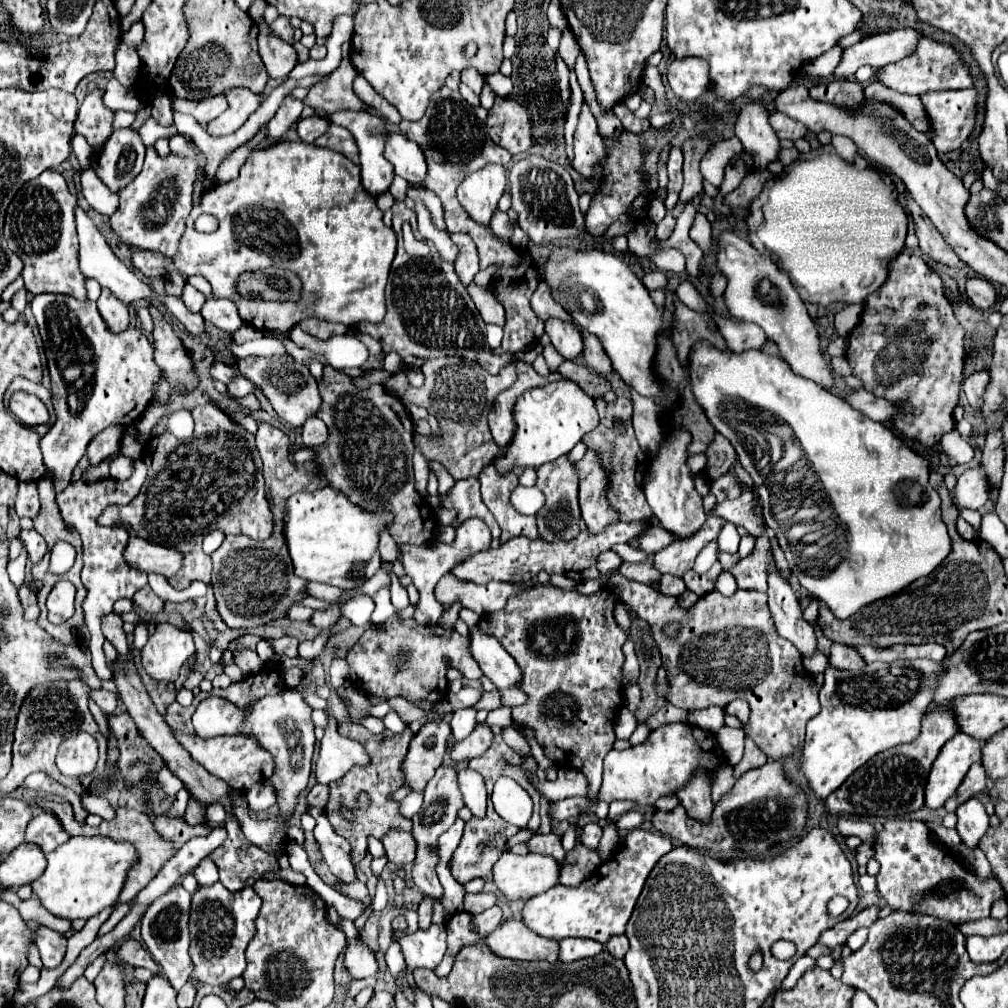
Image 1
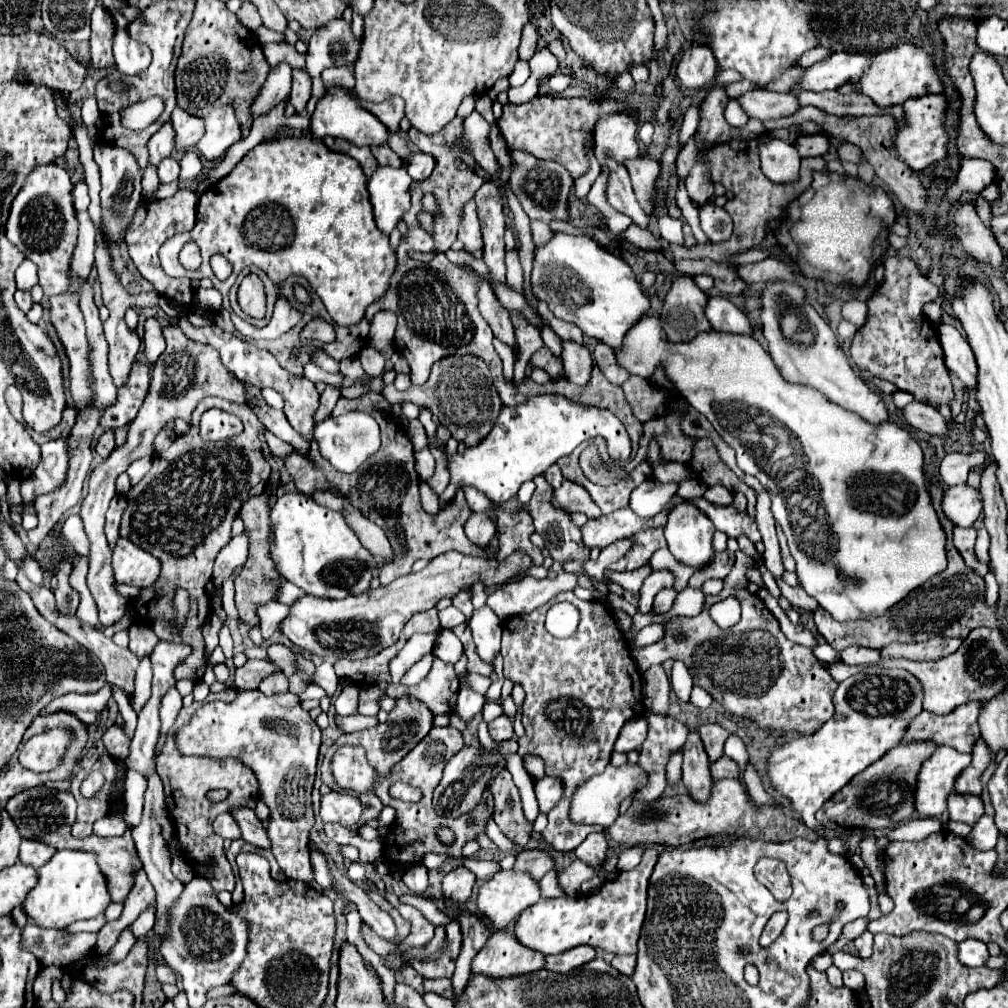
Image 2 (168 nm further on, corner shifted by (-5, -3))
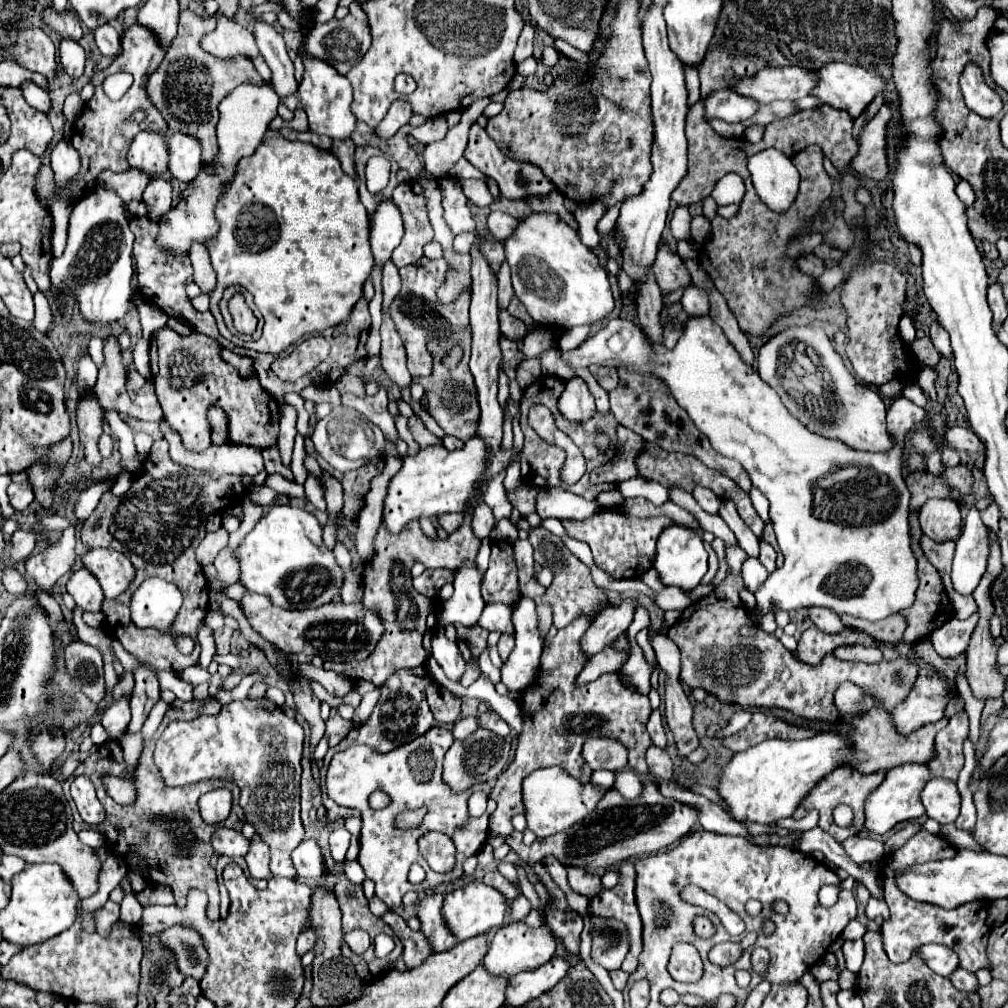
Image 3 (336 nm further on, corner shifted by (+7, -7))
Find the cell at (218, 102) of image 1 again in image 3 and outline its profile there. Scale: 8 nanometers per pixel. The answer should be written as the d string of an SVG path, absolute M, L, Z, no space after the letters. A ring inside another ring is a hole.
M148 130L138 134L128 152L128 164L132 170L146 172L150 178L166 174L166 140L162 134L150 134Z

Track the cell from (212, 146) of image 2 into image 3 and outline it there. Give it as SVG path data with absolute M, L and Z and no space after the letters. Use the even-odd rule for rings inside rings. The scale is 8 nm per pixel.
M170 134L168 138L168 170L180 182L190 182L194 174L198 174L200 166L200 148L194 138L186 138L186 134Z

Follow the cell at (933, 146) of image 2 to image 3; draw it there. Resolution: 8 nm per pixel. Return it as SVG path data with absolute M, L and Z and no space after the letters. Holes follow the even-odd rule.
M882 106L878 114L864 124L858 136L858 154L852 158L850 168L872 180L884 180L888 176L888 162L886 162L886 126L892 118L890 106Z

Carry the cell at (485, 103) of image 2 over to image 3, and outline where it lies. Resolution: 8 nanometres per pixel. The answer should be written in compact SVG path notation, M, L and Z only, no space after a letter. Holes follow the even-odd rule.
M474 124L470 128L470 138L468 138L468 146L466 146L466 152L464 152L464 158L474 164L480 172L484 172L486 176L494 178L498 182L498 188L500 188L500 194L504 198L510 198L510 200L524 200L528 196L542 196L550 190L554 190L554 184L542 174L542 170L538 170L538 166L534 164L528 164L528 162L516 162L516 160L510 160L506 158L504 154L500 154L496 142L486 134L484 128L480 128L478 124Z

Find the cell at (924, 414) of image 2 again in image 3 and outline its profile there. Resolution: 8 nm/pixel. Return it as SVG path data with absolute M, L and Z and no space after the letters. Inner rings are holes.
M952 426L946 432L946 440L954 446L954 450L958 452L970 452L970 454L986 454L986 446L982 444L982 440L968 428L960 428L960 426Z

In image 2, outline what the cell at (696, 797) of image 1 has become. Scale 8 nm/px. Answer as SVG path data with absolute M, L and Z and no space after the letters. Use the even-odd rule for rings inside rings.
M692 732L682 748L684 764L682 764L682 782L686 792L694 802L706 802L712 790L712 774L710 760L702 746L698 732Z

